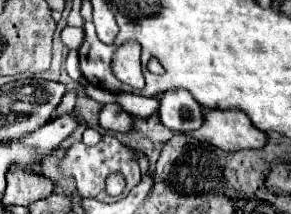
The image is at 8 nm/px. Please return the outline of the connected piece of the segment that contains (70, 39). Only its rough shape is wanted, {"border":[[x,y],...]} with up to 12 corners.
{"border":[[82,28],[62,30],[62,42],[70,50],[78,50],[84,40]]}

